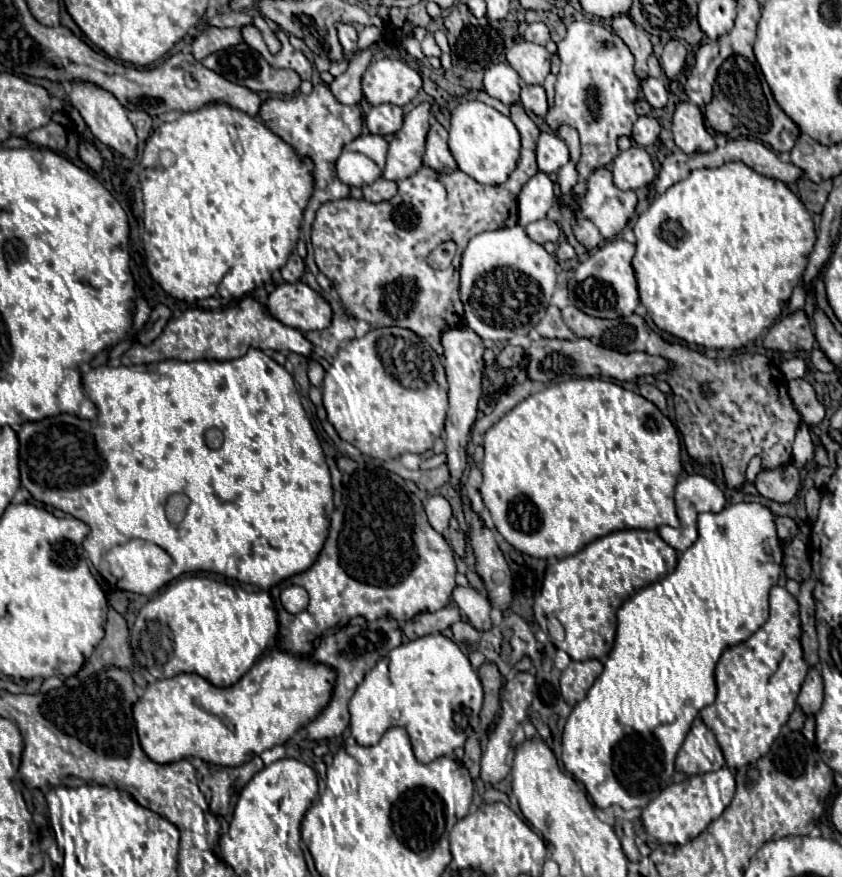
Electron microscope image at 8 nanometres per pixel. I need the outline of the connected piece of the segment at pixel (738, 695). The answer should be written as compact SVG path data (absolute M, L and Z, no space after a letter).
M773 586L769 602L771 614L763 628L745 642L723 652L715 668L717 698L700 711L703 722L717 736L731 770L753 764L769 752L773 740L779 736L795 708L801 684L809 670L799 642L801 626L797 600L783 586Z

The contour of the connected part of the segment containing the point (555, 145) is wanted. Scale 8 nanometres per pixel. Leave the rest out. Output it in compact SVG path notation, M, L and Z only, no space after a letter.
M541 132L539 140L537 140L535 154L537 154L537 166L545 174L555 172L555 170L559 170L561 166L565 166L569 162L567 144L557 134Z

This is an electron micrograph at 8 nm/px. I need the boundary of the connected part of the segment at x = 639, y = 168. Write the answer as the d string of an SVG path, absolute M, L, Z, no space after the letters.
M633 144L629 150L619 152L611 166L615 186L621 190L637 190L645 188L655 178L655 168L651 156L645 148Z

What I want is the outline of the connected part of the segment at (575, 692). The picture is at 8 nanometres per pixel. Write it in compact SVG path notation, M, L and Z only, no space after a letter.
M599 660L571 662L561 674L561 694L565 702L573 706L579 700L583 700L601 672L603 672L603 664Z

